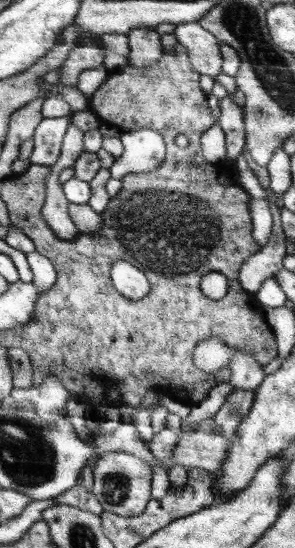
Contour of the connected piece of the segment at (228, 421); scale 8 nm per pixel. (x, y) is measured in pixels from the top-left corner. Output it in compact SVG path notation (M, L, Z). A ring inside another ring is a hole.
M235 389L225 399L225 402L213 416L213 420L218 426L218 431L221 432L225 438L234 438L236 428L243 420L243 417L247 416L247 413L251 410L253 401L254 391L243 389Z

